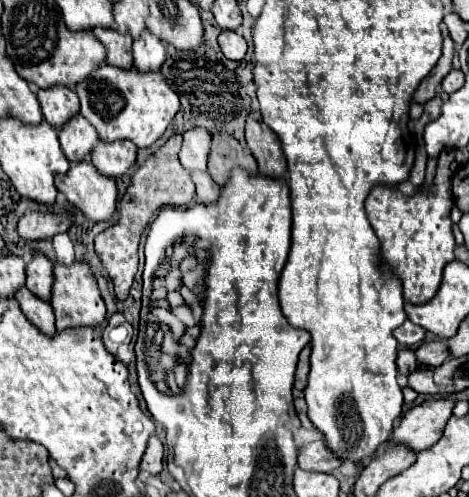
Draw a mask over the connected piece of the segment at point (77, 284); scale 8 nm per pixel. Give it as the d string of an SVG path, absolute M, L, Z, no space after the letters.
M75 263L71 267L55 265L55 283L51 293L51 307L55 311L57 319L57 331L65 331L71 327L101 327L105 321L105 303L101 299L101 293L97 289L97 281L85 263Z

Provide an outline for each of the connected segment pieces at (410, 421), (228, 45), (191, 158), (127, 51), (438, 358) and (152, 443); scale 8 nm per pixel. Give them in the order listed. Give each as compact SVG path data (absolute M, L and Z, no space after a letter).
M431 399L421 405L411 407L393 429L391 443L401 443L411 447L415 453L429 449L441 439L445 421L451 417L451 399Z
M223 31L219 35L219 45L221 45L221 51L223 55L227 55L229 59L233 61L241 61L245 57L245 51L247 51L247 43L243 39L243 35L235 33L235 31Z
M189 129L183 133L183 149L179 153L181 165L193 173L193 171L207 171L207 159L209 159L209 147L211 137L205 129Z
M93 31L95 37L103 43L107 49L107 63L121 67L121 69L133 69L133 55L131 55L131 43L133 39L129 35L119 35L113 31Z
M431 341L431 343L421 343L417 349L415 349L415 355L417 355L417 361L421 365L441 365L443 361L447 361L451 355L449 355L449 349L445 343L439 343L439 341Z
M153 435L147 443L147 451L141 459L141 471L151 473L151 475L159 475L163 469L163 443Z

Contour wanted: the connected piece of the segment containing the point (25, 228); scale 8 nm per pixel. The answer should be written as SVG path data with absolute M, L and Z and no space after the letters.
M25 213L17 223L17 233L27 241L51 239L55 233L65 233L73 219L69 215L51 213Z

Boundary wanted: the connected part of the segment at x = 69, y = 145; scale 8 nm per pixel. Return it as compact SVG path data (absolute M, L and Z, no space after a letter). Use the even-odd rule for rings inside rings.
M77 115L59 131L59 141L67 161L77 163L89 159L93 147L99 143L99 137L87 119L83 115Z

